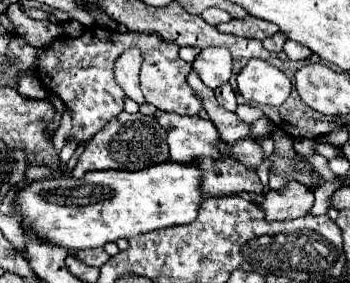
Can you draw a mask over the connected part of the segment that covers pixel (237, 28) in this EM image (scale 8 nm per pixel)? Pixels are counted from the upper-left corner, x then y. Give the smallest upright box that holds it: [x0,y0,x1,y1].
[217,16,279,40]

